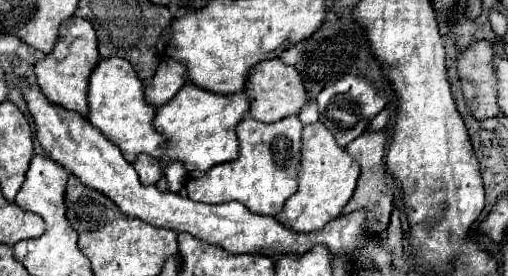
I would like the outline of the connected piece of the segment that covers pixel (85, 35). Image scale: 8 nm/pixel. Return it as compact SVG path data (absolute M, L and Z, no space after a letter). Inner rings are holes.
M72 16L68 22L64 22L60 26L60 36L58 36L56 48L50 54L46 54L44 60L36 62L34 72L36 72L42 94L52 104L78 112L82 118L88 118L88 100L86 100L88 82L90 82L90 74L96 68L98 60L100 60L100 52L98 52L98 38L96 38L94 26L84 18Z

